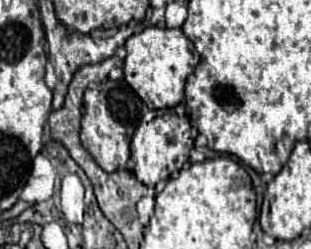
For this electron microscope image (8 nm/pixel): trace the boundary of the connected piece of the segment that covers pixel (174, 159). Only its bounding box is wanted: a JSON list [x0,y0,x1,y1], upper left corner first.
[130,109,194,187]

